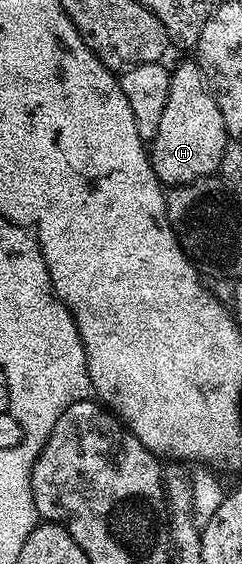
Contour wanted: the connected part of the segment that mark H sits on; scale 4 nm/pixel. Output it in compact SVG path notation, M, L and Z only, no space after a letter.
M193 60L182 66L174 65L167 104L159 120L159 128L151 139L151 161L157 179L172 188L216 175L221 168L226 141L223 112L219 112L219 104L215 104L215 96L205 82L205 73Z

